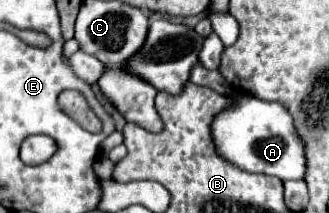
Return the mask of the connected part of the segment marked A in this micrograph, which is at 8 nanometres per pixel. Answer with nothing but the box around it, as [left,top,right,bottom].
[211,93,304,181]

